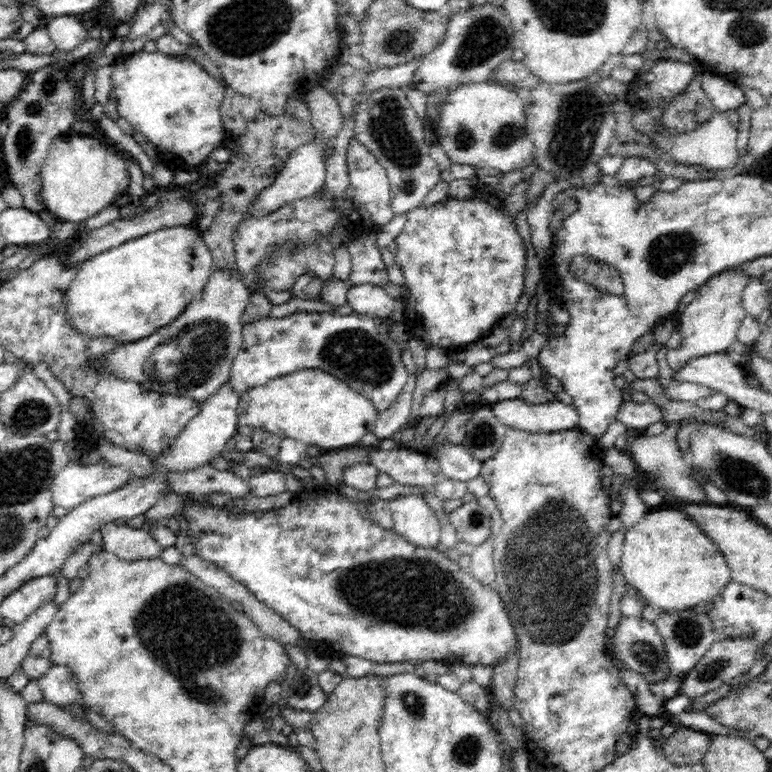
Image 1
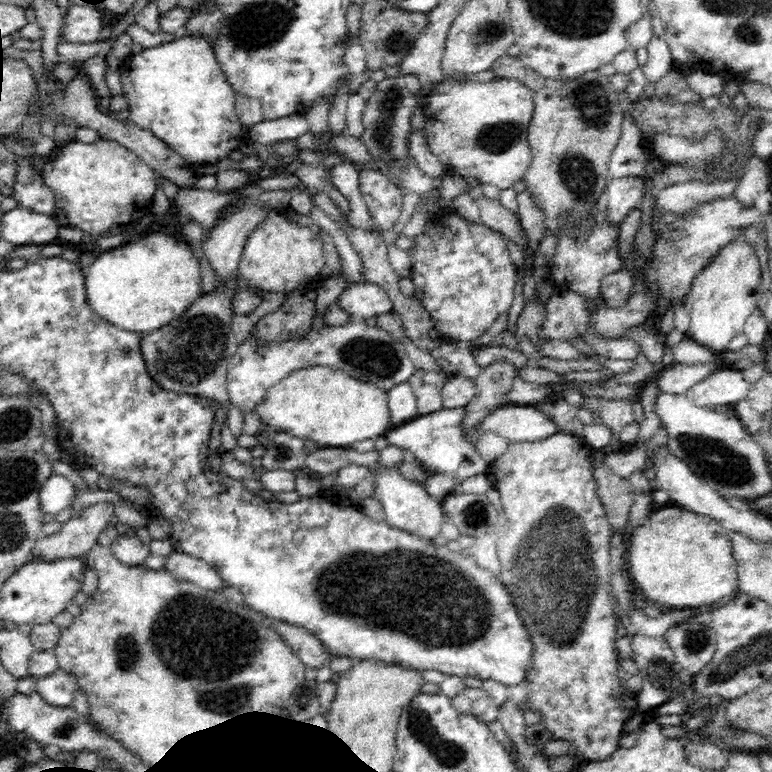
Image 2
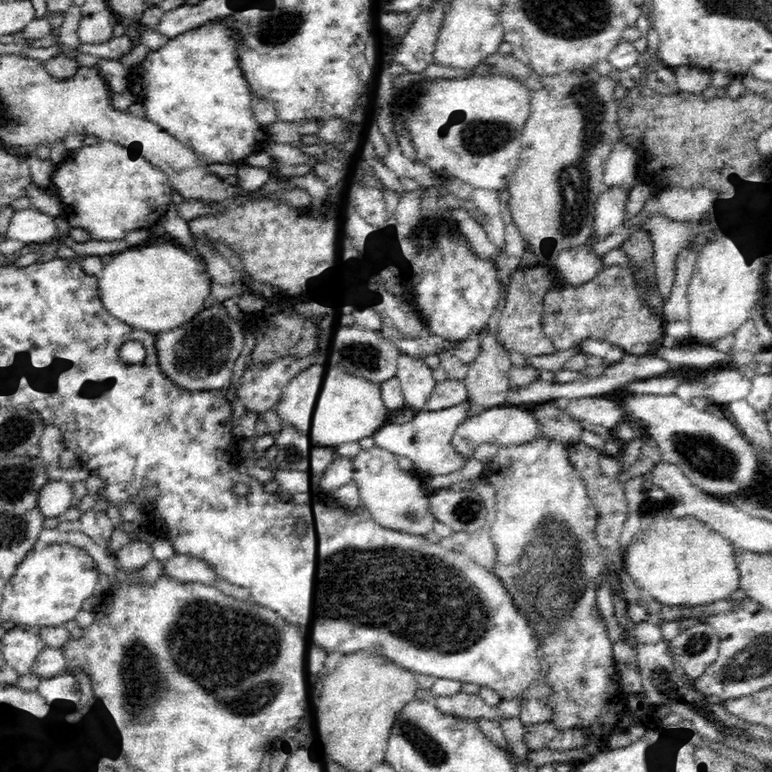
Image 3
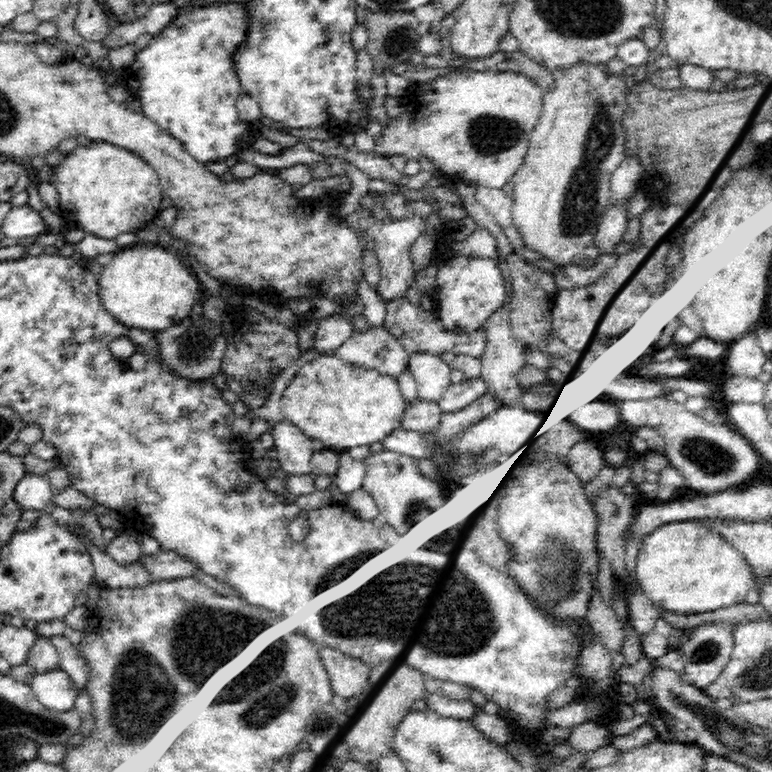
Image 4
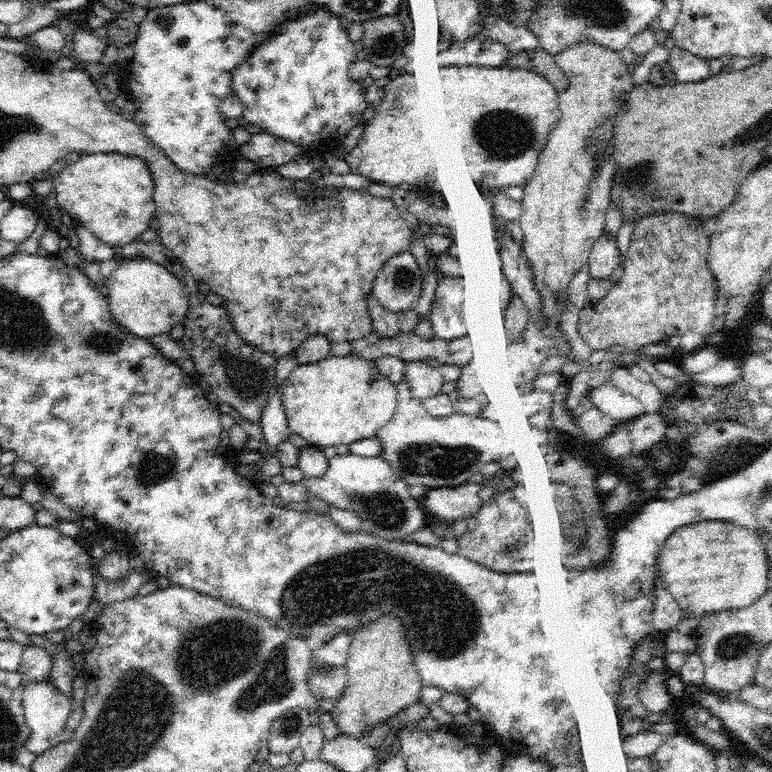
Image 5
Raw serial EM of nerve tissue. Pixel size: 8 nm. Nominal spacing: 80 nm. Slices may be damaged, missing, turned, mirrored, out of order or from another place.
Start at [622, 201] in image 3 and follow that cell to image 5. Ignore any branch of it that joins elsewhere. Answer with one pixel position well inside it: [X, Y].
[603, 259]

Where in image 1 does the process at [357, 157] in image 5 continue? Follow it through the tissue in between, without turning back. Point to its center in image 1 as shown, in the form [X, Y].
[484, 126]

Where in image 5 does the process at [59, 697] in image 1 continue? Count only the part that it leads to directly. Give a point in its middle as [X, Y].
[46, 710]

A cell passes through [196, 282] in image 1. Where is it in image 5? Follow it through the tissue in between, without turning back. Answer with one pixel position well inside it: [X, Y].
[145, 298]

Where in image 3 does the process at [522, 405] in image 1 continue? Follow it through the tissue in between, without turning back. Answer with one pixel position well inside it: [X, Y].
[513, 425]

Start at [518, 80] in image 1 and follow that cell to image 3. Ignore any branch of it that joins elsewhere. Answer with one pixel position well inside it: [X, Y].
[499, 65]

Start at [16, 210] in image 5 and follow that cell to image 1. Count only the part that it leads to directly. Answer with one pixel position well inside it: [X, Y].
[19, 227]

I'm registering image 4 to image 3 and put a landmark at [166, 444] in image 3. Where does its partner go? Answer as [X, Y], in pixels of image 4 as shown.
[154, 438]

